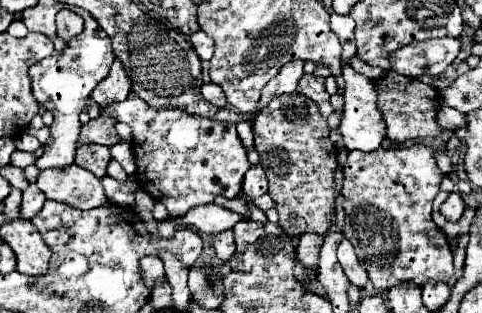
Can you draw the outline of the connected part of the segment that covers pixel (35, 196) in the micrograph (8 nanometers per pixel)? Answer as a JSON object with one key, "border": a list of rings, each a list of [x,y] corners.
{"border":[[[30,184],[26,190],[24,190],[24,198],[22,198],[22,210],[20,210],[20,218],[32,218],[36,216],[36,212],[42,208],[46,196],[38,190],[36,184]]]}

